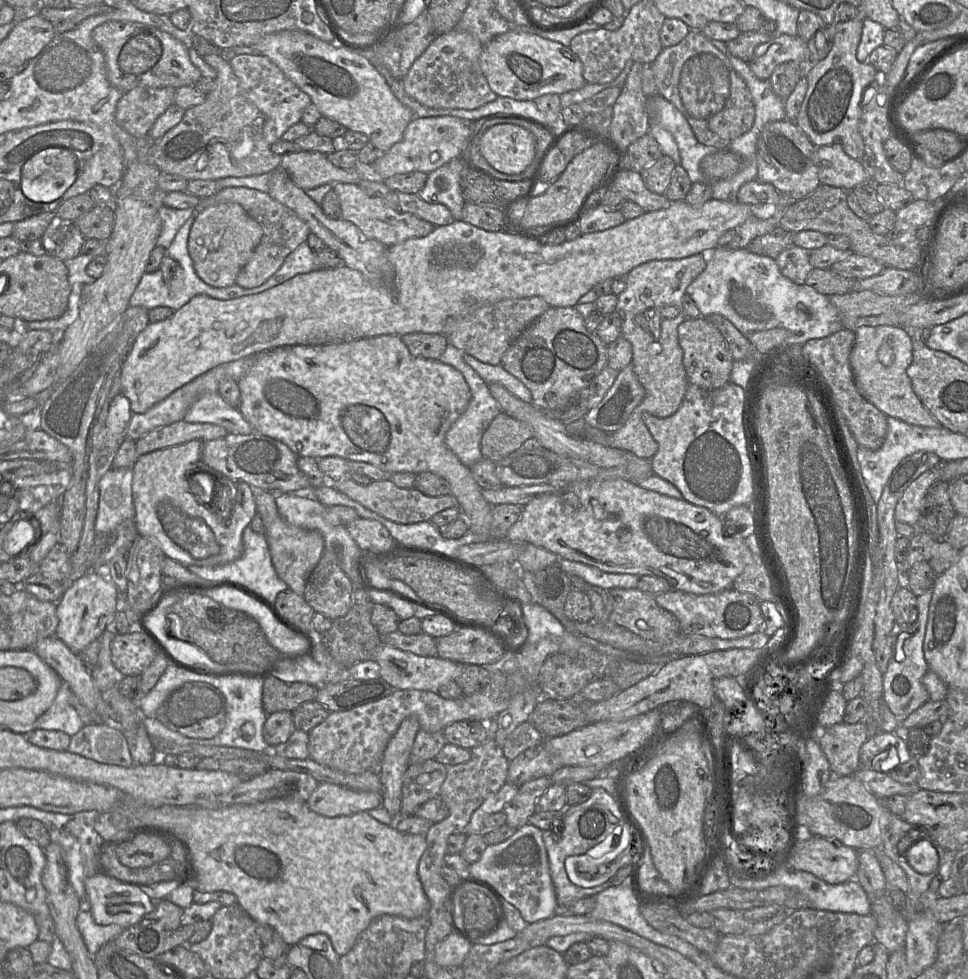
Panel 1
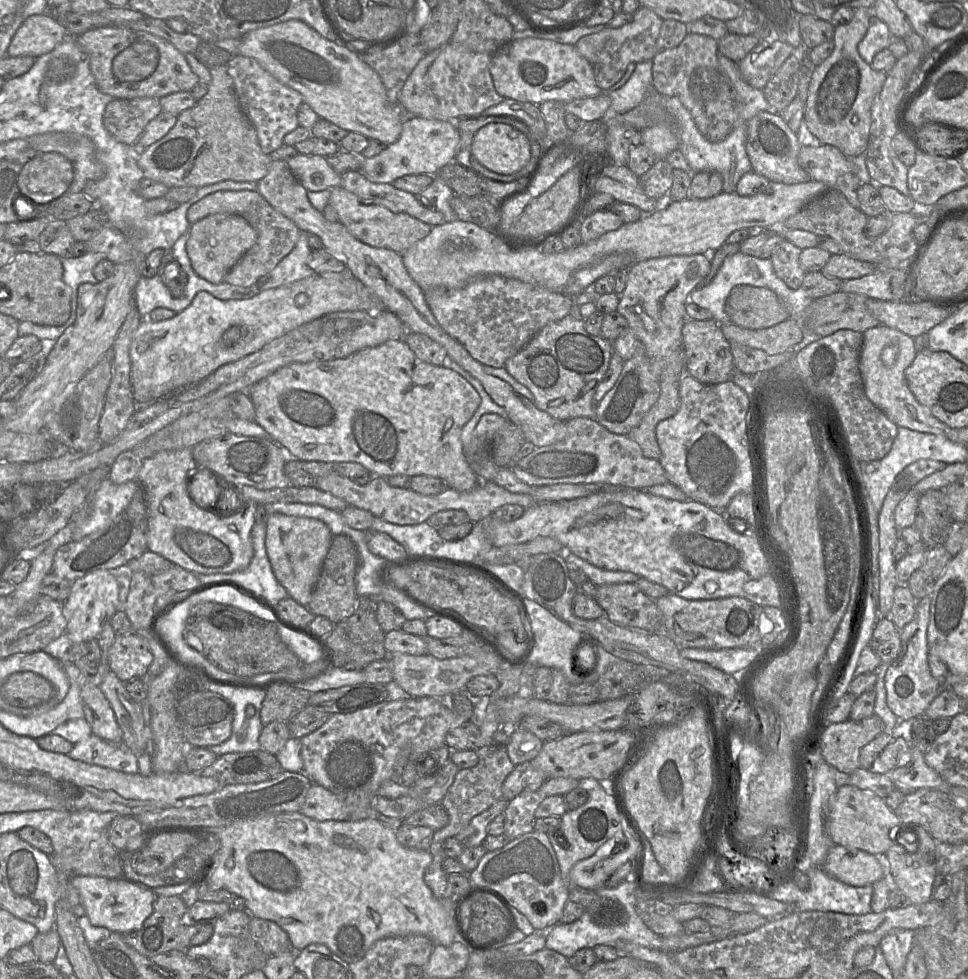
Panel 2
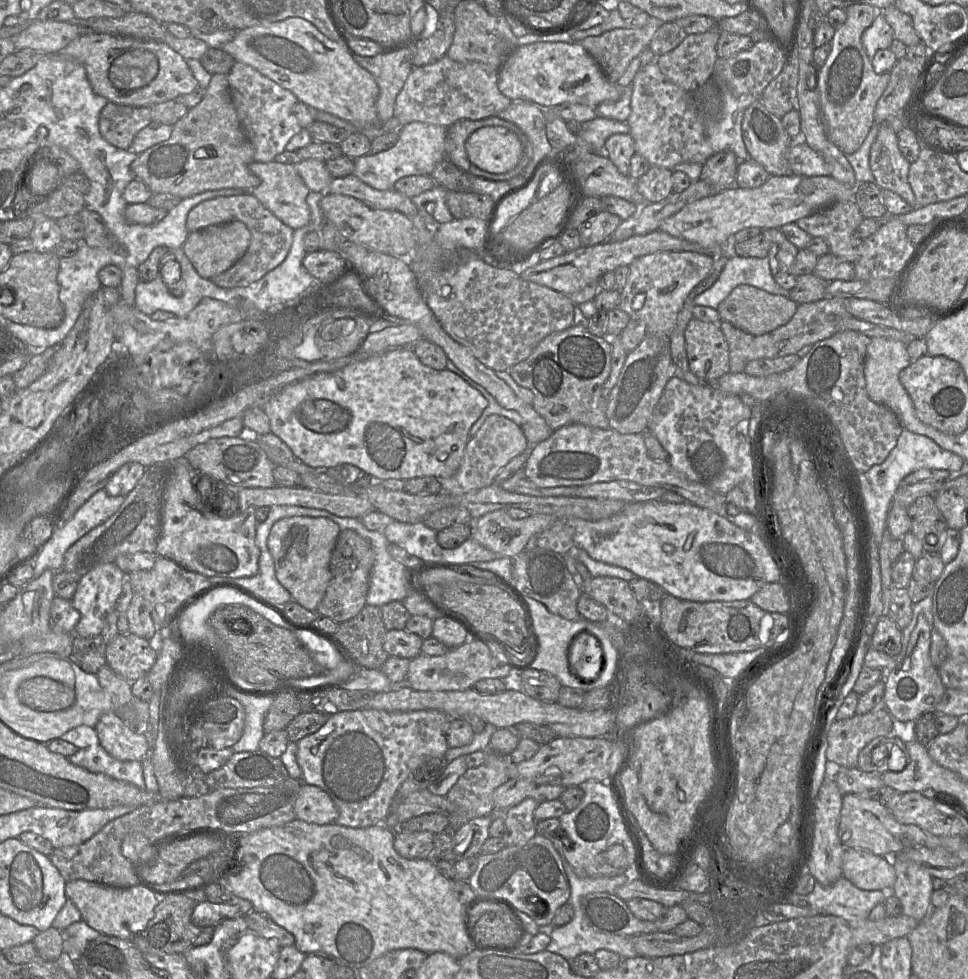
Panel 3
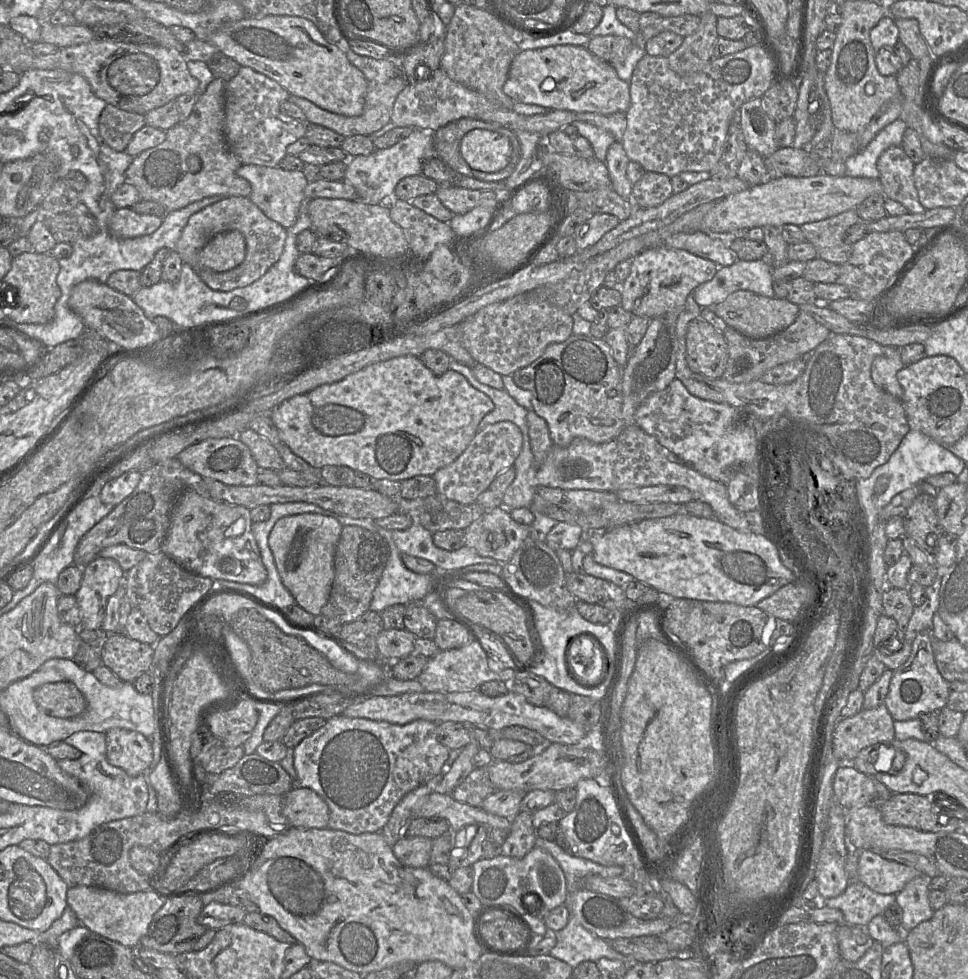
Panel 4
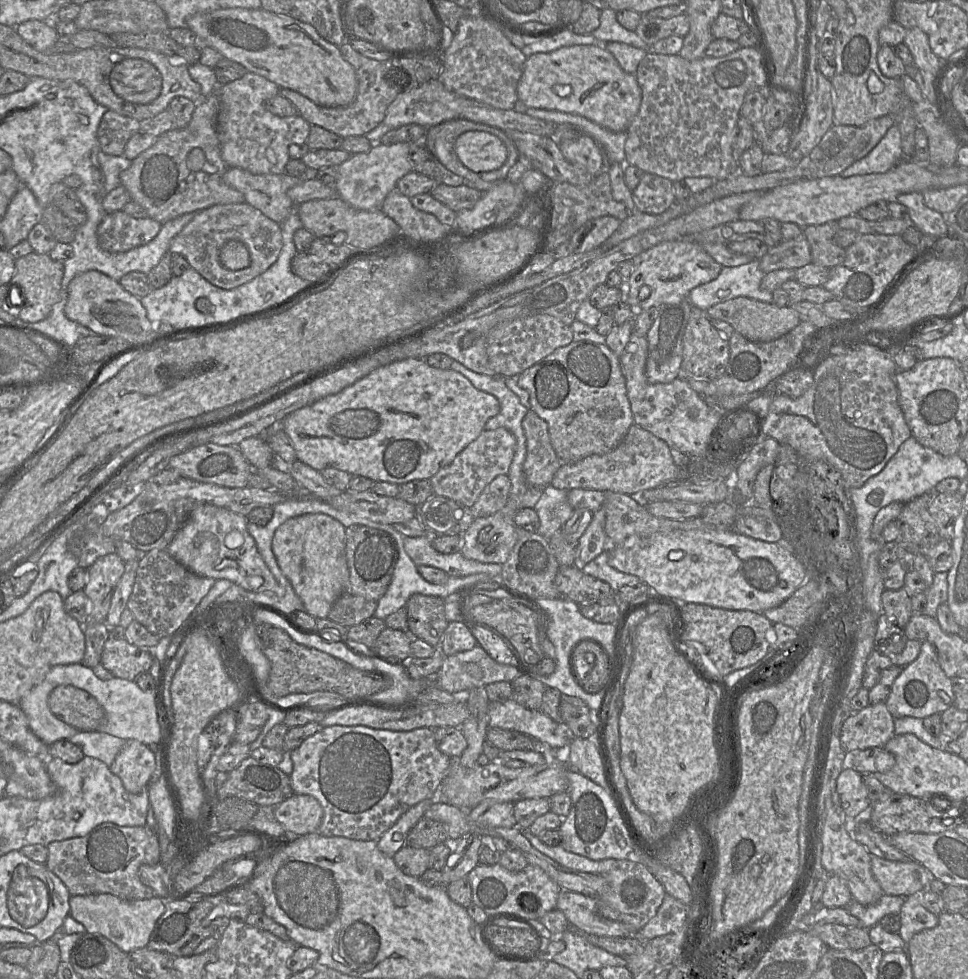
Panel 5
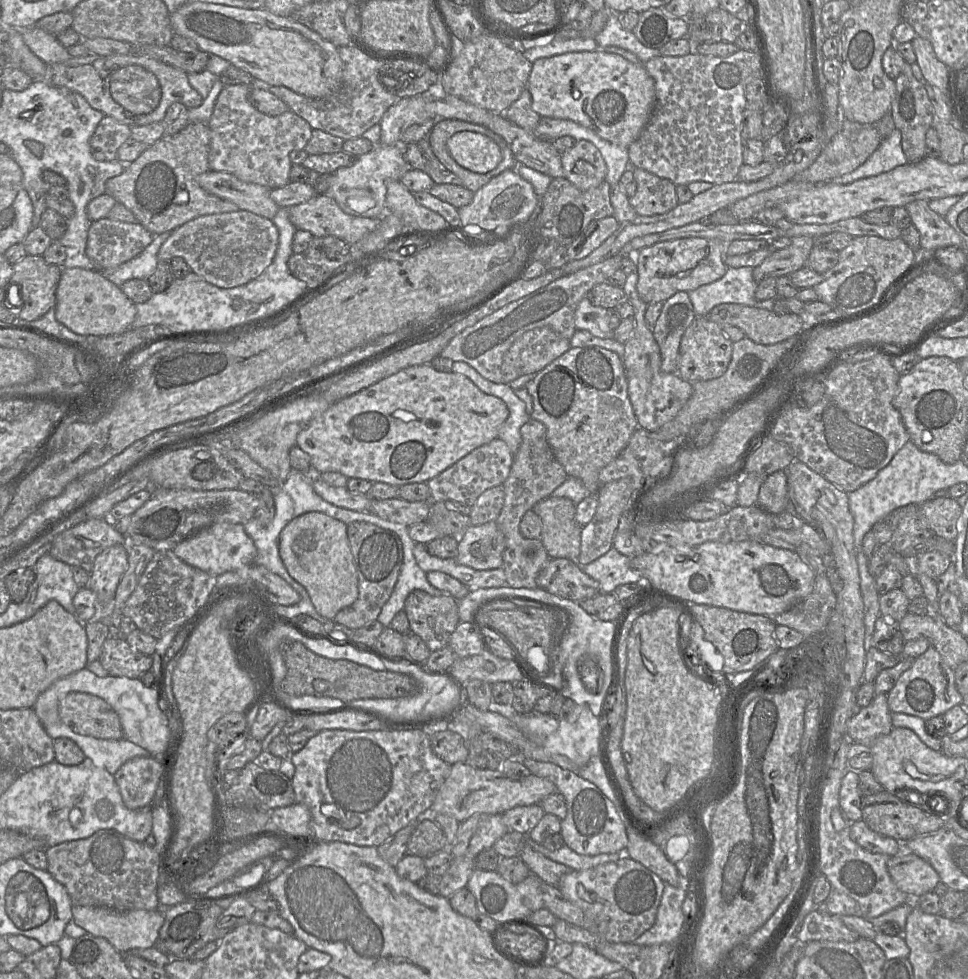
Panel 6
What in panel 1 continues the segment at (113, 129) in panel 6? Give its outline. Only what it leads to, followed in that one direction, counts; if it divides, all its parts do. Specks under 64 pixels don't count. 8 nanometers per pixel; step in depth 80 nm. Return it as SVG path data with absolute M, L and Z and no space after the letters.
M142 86L124 93L116 105L116 123L136 140L146 137L157 118L174 104L176 89Z

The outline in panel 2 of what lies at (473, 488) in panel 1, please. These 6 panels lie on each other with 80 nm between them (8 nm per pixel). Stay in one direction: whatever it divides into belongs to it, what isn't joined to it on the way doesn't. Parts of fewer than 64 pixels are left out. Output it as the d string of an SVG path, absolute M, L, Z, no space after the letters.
M389 340L385 343L362 349L348 357L326 361L311 361L286 365L248 389L248 395L255 407L255 422L279 442L289 458L301 461L357 462L366 467L373 476L390 477L405 475L413 477L427 475L442 480L446 487L464 492L475 488L479 479L463 453L460 439L463 426L471 419L481 403L481 397L461 375L444 366L436 366L418 359L409 345L402 340Z

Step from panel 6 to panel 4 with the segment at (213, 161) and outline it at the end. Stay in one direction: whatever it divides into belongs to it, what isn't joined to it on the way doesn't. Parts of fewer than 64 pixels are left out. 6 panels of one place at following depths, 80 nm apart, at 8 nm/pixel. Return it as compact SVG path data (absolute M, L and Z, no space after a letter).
M241 66L237 75L226 83L224 135L242 165L278 167L287 155L288 145L305 136L307 122L281 113L281 104L290 96L275 80L247 66Z

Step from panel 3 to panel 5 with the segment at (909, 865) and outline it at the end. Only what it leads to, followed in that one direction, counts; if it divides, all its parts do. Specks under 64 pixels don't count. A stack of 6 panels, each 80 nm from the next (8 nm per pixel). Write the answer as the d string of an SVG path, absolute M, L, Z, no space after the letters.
M922 893L905 897L900 917L899 934L906 945L915 934L924 929L934 928L939 922L938 915L933 914L923 906Z

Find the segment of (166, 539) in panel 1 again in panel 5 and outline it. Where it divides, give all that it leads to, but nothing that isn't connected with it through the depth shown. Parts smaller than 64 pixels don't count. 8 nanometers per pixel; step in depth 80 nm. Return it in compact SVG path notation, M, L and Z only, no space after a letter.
M199 504L177 531L166 551L196 575L215 580L227 579L248 591L282 597L284 589L259 554L256 543L247 530L247 524L247 516L212 504Z

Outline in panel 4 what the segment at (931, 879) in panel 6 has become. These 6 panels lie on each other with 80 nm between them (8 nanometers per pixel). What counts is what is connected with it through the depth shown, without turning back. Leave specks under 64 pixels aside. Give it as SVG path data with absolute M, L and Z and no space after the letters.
M861 850L857 880L872 891L897 894L922 873L917 869L883 858L878 852Z

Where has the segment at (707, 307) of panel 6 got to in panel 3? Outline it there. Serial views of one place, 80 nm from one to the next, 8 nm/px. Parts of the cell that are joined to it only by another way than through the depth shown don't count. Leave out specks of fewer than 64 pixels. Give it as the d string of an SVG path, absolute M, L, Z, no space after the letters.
M733 255L728 256L716 282L695 298L695 305L717 309L735 287L743 284L771 294L789 297L790 291L779 286L774 280L768 257L754 258Z

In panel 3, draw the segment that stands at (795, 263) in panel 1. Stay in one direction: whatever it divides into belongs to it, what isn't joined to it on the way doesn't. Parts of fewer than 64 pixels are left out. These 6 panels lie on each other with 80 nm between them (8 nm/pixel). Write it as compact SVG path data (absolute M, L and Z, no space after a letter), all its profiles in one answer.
M778 228L764 229L762 233L770 243L767 257L772 276L779 286L791 291L796 286L798 277L790 272L790 268L799 249Z

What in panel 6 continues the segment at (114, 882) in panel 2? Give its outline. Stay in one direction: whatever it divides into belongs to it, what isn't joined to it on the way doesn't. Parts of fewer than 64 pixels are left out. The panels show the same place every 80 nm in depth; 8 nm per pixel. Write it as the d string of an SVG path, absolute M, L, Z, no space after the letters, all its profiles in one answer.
M72 905L72 915L78 926L93 936L105 938L120 953L155 947L159 930L164 922L164 914L158 910L121 912L107 907Z

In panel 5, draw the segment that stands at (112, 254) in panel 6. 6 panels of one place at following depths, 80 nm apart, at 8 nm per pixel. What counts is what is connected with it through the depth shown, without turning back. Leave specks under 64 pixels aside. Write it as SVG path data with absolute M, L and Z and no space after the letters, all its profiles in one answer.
M116 211L107 214L98 226L98 244L111 253L126 252L150 242L161 226L149 217L134 218L123 211Z

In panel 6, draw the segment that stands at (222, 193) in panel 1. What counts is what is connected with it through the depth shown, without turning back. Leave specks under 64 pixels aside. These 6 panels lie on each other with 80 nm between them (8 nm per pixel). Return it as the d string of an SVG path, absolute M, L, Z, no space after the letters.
M237 211L210 214L192 219L171 232L158 252L159 261L170 262L175 257L183 258L192 272L219 288L234 288L257 278L272 263L279 241L279 231L268 218L252 212Z

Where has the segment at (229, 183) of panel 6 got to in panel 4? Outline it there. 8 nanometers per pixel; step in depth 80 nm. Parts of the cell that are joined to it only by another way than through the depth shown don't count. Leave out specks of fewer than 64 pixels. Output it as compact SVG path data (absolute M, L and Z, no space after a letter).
M242 165L237 174L251 184L250 200L271 220L283 228L292 227L299 216L300 205L305 199L304 190L309 184L302 171L288 171L278 167Z

